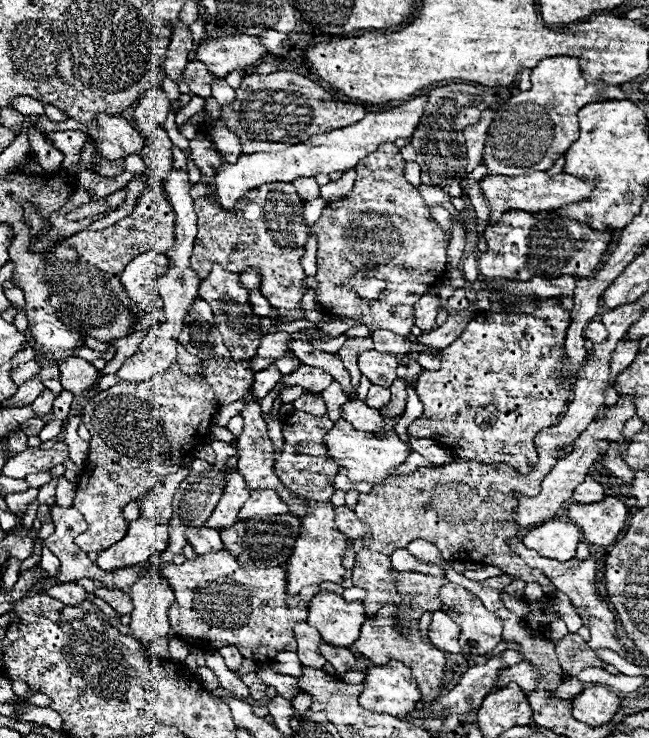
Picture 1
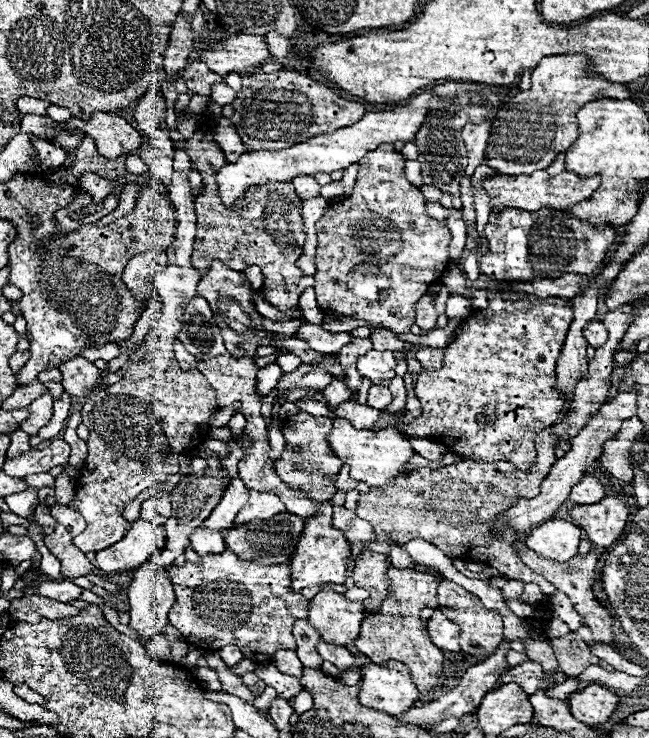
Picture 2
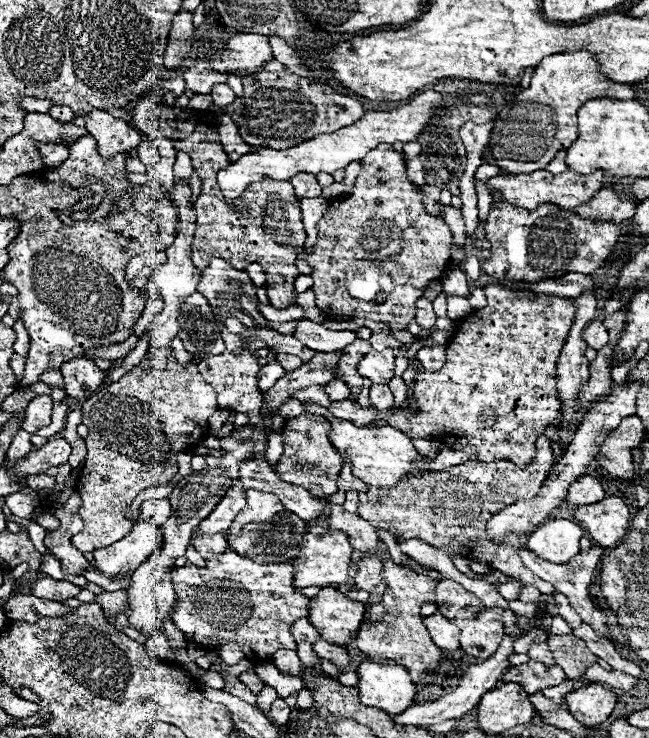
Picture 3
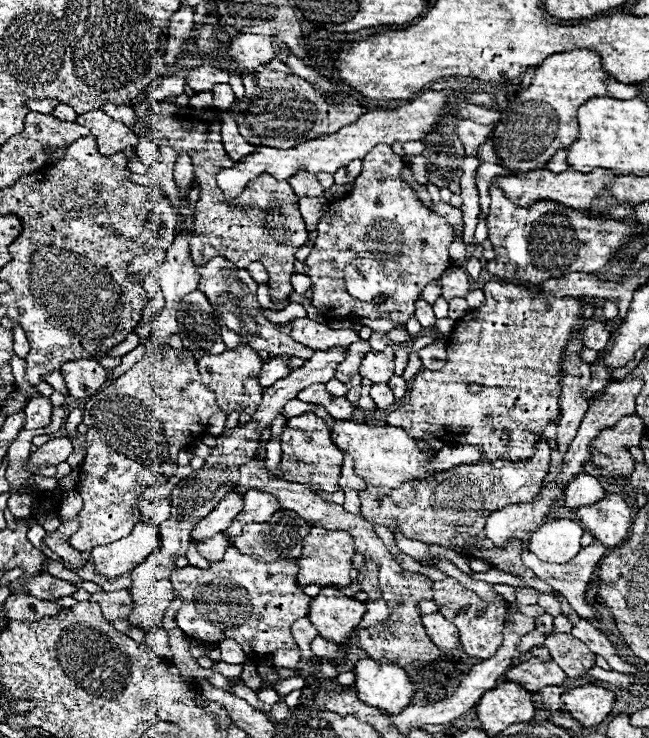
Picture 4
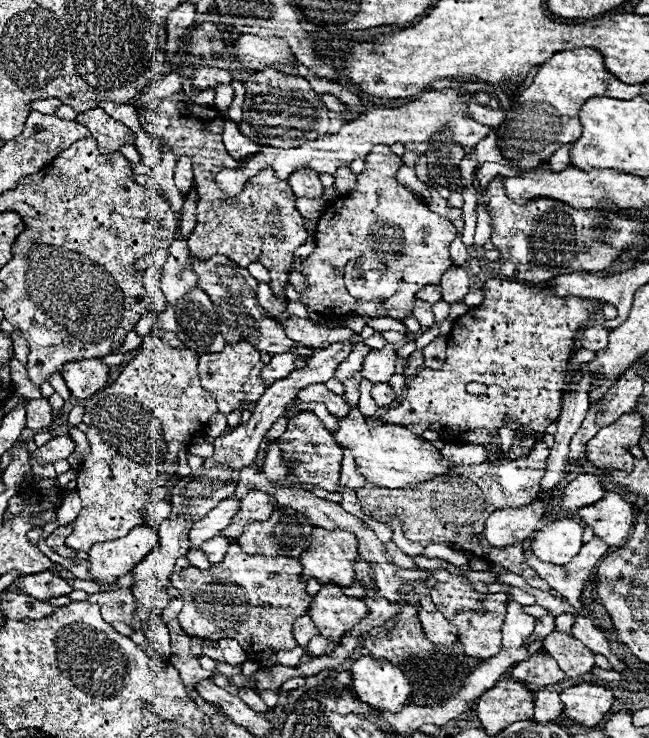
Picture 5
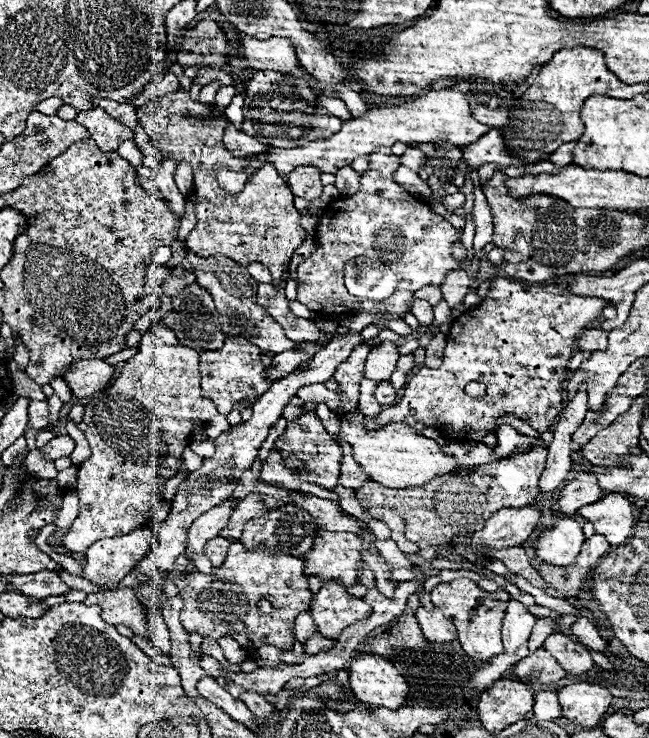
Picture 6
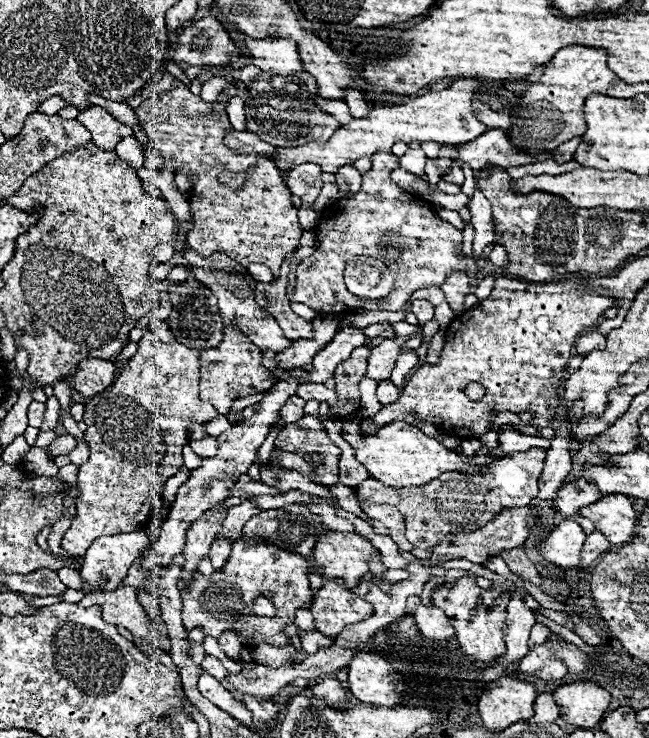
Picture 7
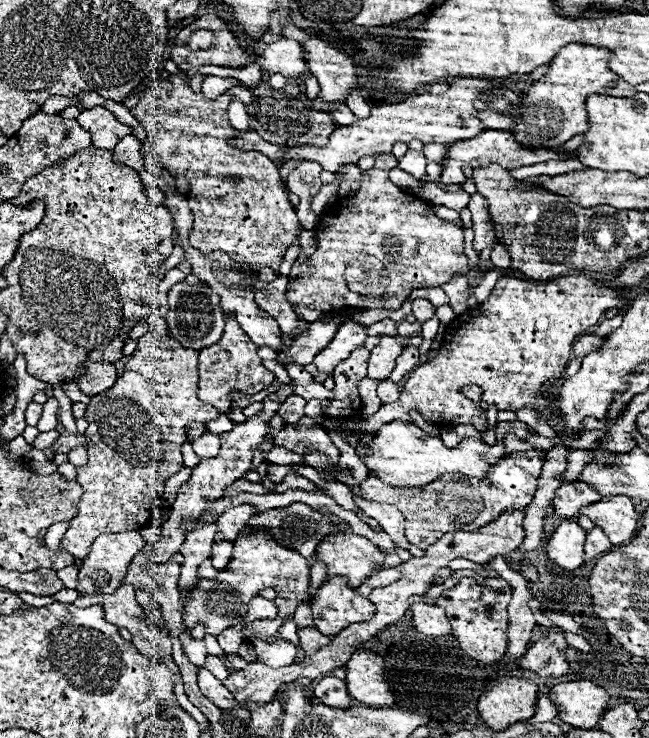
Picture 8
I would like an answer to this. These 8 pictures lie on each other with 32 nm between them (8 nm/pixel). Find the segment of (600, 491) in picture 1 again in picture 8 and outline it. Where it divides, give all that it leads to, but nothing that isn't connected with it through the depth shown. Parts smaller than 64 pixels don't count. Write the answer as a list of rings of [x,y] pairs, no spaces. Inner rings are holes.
[[[570,482],[570,484],[562,484],[558,488],[558,492],[554,494],[552,506],[554,512],[562,518],[572,518],[576,516],[584,506],[594,504],[600,500],[600,494],[594,492],[590,486],[586,486],[584,482]]]

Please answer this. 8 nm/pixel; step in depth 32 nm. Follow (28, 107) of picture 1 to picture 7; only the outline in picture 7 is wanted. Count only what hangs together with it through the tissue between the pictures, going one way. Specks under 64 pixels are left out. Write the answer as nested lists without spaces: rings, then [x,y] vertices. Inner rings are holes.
[[[52,96],[52,98],[48,98],[46,102],[42,102],[40,104],[40,108],[38,108],[38,112],[46,112],[46,114],[58,114],[62,108],[66,108],[70,102],[66,102],[66,100],[62,100],[60,96]]]

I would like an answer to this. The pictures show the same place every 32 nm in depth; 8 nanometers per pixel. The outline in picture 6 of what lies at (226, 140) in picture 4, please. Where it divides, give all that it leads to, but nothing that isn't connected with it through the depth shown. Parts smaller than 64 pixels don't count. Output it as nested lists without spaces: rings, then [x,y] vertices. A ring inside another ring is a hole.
[[[228,124],[226,132],[224,132],[224,144],[234,156],[250,156],[250,154],[266,152],[266,148],[272,148],[268,144],[258,142],[254,136],[236,130],[232,124]]]

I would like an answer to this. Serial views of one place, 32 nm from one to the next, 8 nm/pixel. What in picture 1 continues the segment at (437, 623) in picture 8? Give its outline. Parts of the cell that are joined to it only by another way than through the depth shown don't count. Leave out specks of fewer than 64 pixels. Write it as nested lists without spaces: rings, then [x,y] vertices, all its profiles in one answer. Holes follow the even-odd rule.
[[[442,610],[432,614],[430,626],[428,626],[428,638],[430,642],[442,650],[442,652],[452,652],[452,654],[460,654],[462,648],[458,644],[458,636],[460,636],[460,628],[456,622],[452,622]]]

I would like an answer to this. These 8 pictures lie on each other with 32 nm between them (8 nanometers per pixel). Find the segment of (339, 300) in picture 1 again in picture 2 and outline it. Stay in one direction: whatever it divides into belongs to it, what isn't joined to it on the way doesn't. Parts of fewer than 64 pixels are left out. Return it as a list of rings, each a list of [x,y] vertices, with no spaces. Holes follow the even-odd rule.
[[[380,144],[358,164],[360,170],[352,194],[344,200],[332,202],[324,210],[324,216],[316,222],[316,302],[324,314],[360,318],[372,324],[380,324],[392,332],[408,332],[414,324],[414,304],[426,294],[428,284],[436,282],[448,266],[448,246],[452,236],[442,222],[428,216],[424,196],[416,186],[406,180],[404,158],[400,152],[394,150],[392,144]]]

